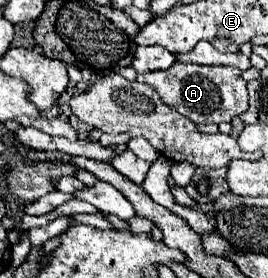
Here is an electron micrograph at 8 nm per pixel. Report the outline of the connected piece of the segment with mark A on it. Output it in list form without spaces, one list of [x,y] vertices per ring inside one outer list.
[[[174,63],[170,69],[164,71],[150,71],[144,75],[138,75],[136,81],[148,83],[158,89],[162,101],[166,101],[170,107],[174,107],[180,115],[192,119],[196,125],[200,123],[222,123],[230,121],[234,115],[240,115],[248,107],[248,91],[246,81],[240,77],[240,69],[226,67],[226,65],[184,65]]]

